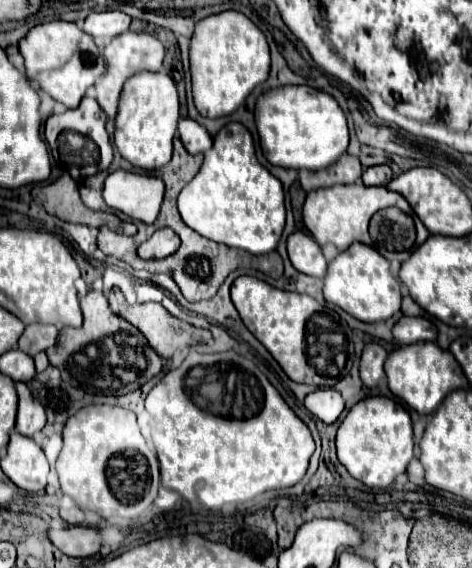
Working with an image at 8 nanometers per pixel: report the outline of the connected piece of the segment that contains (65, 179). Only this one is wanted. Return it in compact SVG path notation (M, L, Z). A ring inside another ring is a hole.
M67 173L43 187L43 207L47 209L47 213L67 223L85 223L89 227L113 227L119 223L119 217L115 217L113 213L87 209L79 199L77 183Z

